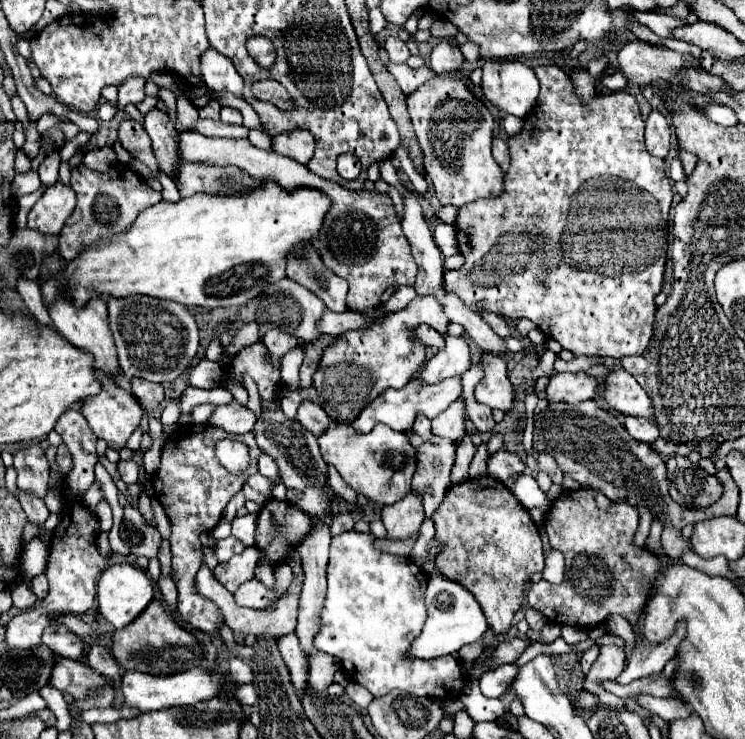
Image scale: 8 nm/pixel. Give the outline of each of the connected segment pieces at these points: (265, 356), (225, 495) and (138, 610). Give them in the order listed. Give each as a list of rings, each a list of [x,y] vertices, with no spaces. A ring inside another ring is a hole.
[[[261,341],[241,349],[237,357],[231,361],[231,369],[229,369],[231,377],[239,381],[239,377],[245,373],[251,375],[253,381],[257,383],[263,401],[273,401],[279,397],[279,385],[281,385],[279,369],[271,365],[269,353]]]
[[[191,423],[191,425],[175,429],[167,437],[167,443],[163,445],[163,453],[161,453],[161,465],[159,465],[157,473],[153,475],[153,489],[155,489],[157,501],[163,505],[165,513],[171,521],[171,537],[169,537],[171,551],[173,551],[171,577],[177,583],[177,591],[179,591],[177,609],[179,609],[183,621],[187,621],[193,629],[207,633],[211,639],[219,637],[219,627],[225,623],[225,619],[223,619],[221,611],[209,599],[199,595],[199,591],[195,587],[195,575],[203,561],[201,541],[199,541],[197,533],[209,533],[221,521],[225,505],[247,483],[249,475],[257,473],[257,457],[259,455],[261,453],[255,445],[253,433],[233,437],[231,433],[227,433],[219,427],[213,427],[209,423],[205,423],[205,425]],[[225,437],[241,441],[251,449],[249,467],[239,475],[229,473],[215,457],[215,443]]]
[[[121,563],[121,565],[111,565],[107,567],[99,581],[97,581],[97,603],[99,603],[99,613],[115,627],[115,629],[125,629],[129,623],[133,623],[153,601],[155,591],[151,577],[147,575],[145,569],[131,565],[131,563]]]

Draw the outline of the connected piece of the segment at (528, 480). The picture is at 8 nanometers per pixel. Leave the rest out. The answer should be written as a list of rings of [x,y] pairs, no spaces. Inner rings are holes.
[[[521,473],[515,481],[515,485],[511,487],[511,493],[513,497],[525,507],[525,509],[533,509],[533,507],[539,507],[541,511],[547,511],[549,509],[549,499],[547,495],[539,489],[537,481],[531,477],[531,475],[525,475]]]

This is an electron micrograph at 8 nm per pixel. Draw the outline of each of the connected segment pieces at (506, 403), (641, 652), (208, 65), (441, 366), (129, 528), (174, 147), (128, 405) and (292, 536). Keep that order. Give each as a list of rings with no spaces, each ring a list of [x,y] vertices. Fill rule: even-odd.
[[[485,353],[481,357],[481,365],[485,369],[485,379],[475,387],[475,399],[491,409],[509,413],[515,401],[515,387],[507,379],[505,359]]]
[[[679,621],[675,633],[665,639],[661,645],[651,645],[651,643],[637,643],[633,649],[633,655],[625,667],[625,671],[615,679],[619,685],[627,685],[639,677],[659,673],[663,671],[665,663],[675,657],[679,643],[685,639],[687,633],[687,623]]]
[[[209,47],[207,51],[201,53],[199,61],[201,61],[203,81],[209,89],[213,89],[213,91],[231,91],[239,97],[243,95],[243,79],[239,77],[233,63],[225,55],[221,55],[213,47]]]
[[[445,337],[447,347],[433,355],[429,363],[419,371],[419,381],[423,383],[435,383],[443,381],[447,377],[455,377],[465,373],[471,367],[471,355],[469,355],[469,345],[463,337]]]
[[[127,505],[123,511],[125,511],[125,515],[121,521],[119,533],[121,533],[121,539],[125,541],[125,545],[135,555],[143,555],[147,559],[155,557],[159,551],[159,545],[161,545],[159,531],[155,527],[149,527],[147,521],[143,519],[143,515],[135,507]]]
[[[151,109],[145,115],[143,123],[145,131],[149,133],[153,141],[153,151],[159,161],[159,169],[175,179],[175,171],[179,169],[179,141],[177,141],[177,129],[169,121],[169,117],[163,111]]]
[[[99,375],[99,383],[101,383],[101,391],[95,397],[87,397],[83,401],[81,413],[87,419],[89,427],[93,429],[93,433],[101,439],[105,439],[109,445],[113,447],[125,447],[127,439],[131,437],[131,433],[137,429],[139,421],[141,421],[141,405],[133,399],[131,393],[123,391],[121,387],[117,387],[111,379],[107,379],[105,375]]]
[[[269,501],[257,515],[257,549],[273,563],[283,561],[311,531],[309,517],[287,501]]]

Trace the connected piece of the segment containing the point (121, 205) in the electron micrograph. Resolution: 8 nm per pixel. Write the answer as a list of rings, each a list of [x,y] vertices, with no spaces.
[[[79,163],[71,169],[71,189],[77,195],[77,207],[59,233],[59,255],[65,261],[75,259],[81,245],[89,245],[99,239],[123,233],[141,211],[163,201],[161,193],[153,191],[145,183],[145,179],[141,179],[129,165],[123,163],[111,165],[111,169],[105,173],[91,171],[83,163]]]

